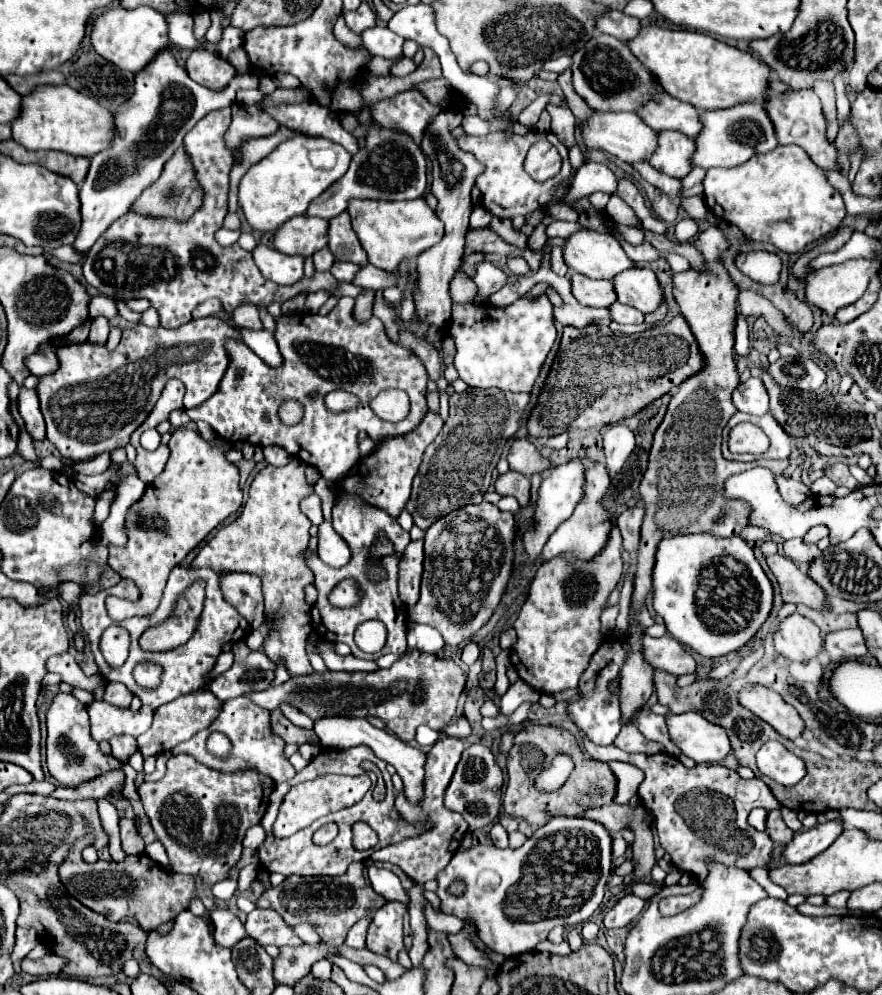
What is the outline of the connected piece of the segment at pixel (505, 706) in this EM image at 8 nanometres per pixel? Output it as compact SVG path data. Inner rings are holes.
M518 680L500 698L500 712L502 714L512 714L520 704L524 704L524 702L538 702L538 700L540 700L540 694L536 690L532 690L526 682Z

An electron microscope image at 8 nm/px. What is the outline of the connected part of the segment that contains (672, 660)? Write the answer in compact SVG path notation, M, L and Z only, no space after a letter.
M644 634L644 638L642 638L642 656L652 666L652 670L668 672L676 678L696 672L694 658L672 636L652 638L652 636Z

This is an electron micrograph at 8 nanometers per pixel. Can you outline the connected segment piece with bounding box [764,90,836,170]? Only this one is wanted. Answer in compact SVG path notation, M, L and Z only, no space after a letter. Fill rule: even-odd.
M786 90L782 94L768 94L764 108L768 110L768 116L772 116L772 124L776 126L778 144L796 144L806 150L816 166L824 170L836 170L836 150L834 144L826 140L826 120L820 108L820 100L812 90Z

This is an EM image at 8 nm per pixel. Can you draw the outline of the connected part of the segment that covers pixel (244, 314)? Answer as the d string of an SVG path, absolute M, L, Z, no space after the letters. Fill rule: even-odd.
M242 302L232 313L232 318L236 326L244 326L244 328L262 328L262 322L258 318L258 310L256 306Z

